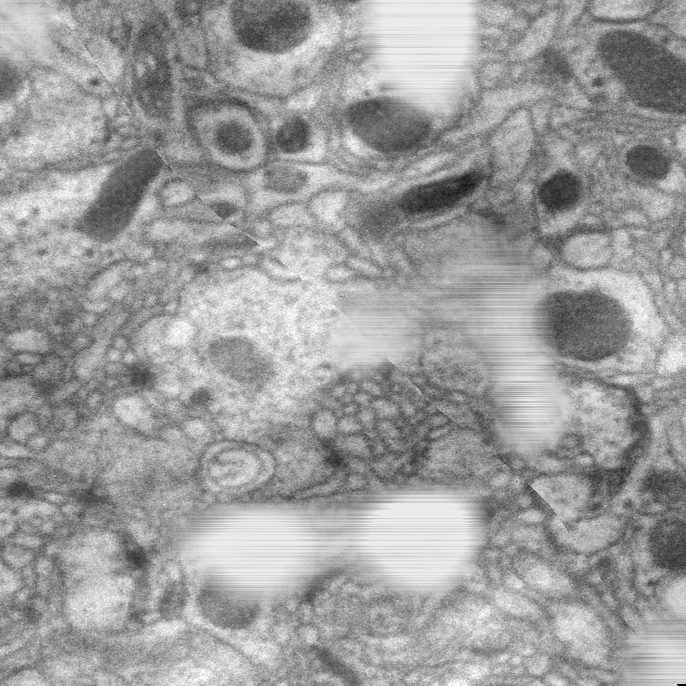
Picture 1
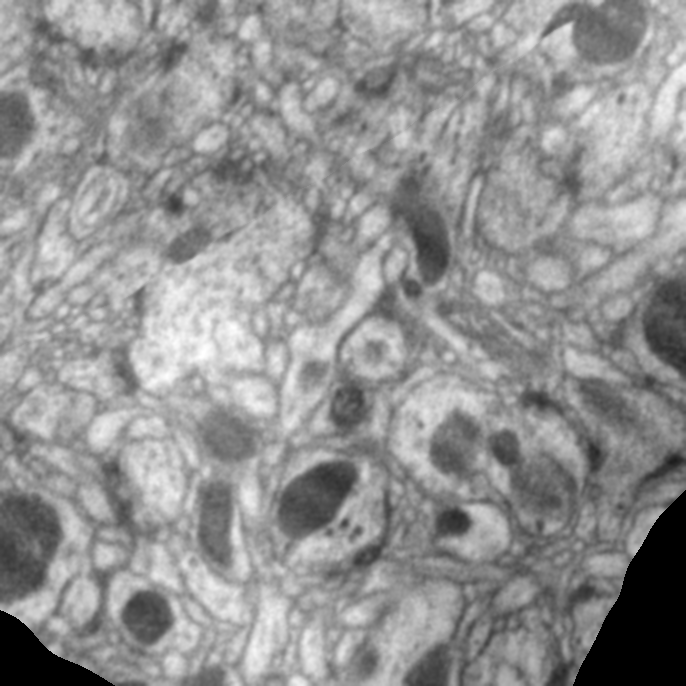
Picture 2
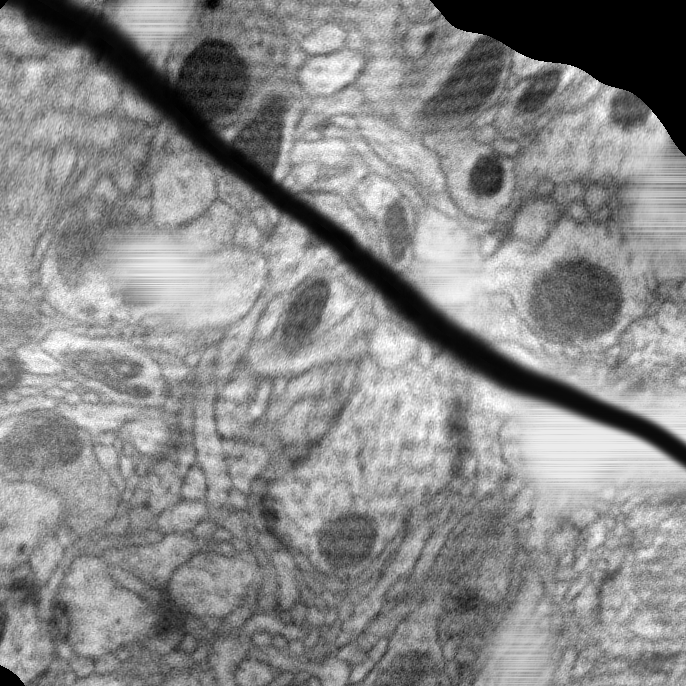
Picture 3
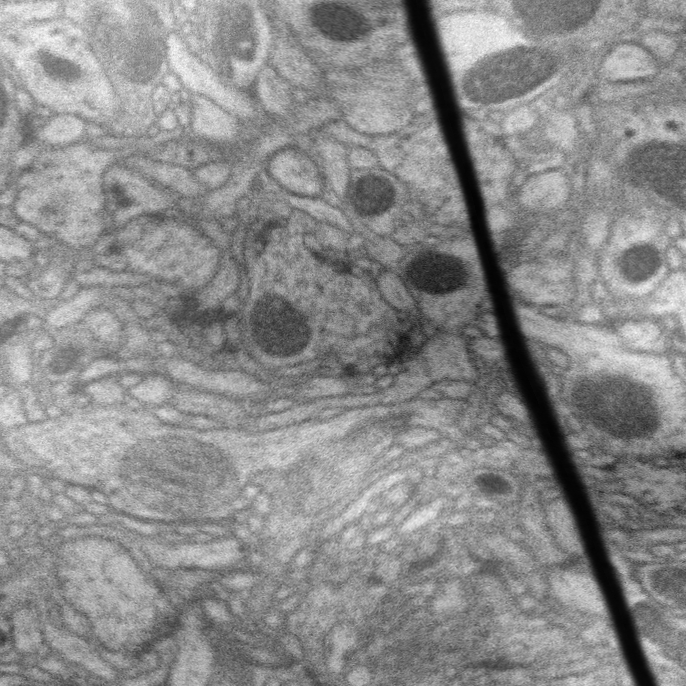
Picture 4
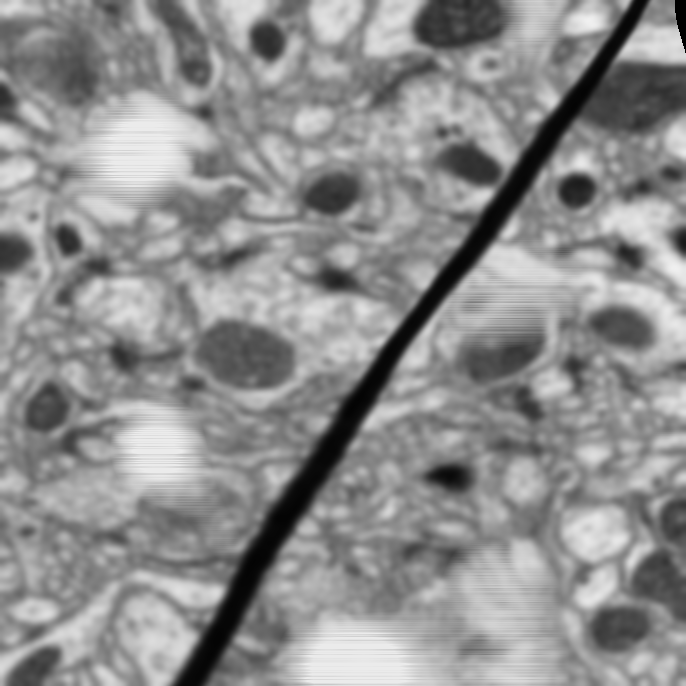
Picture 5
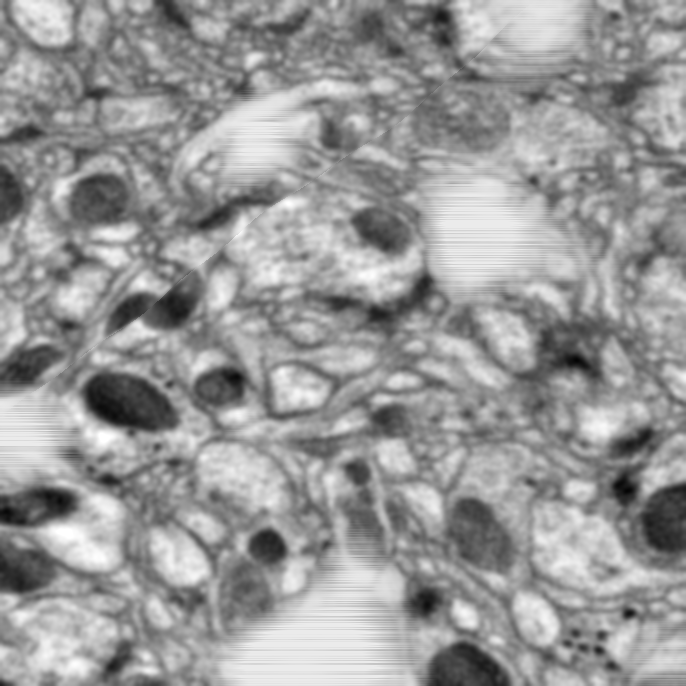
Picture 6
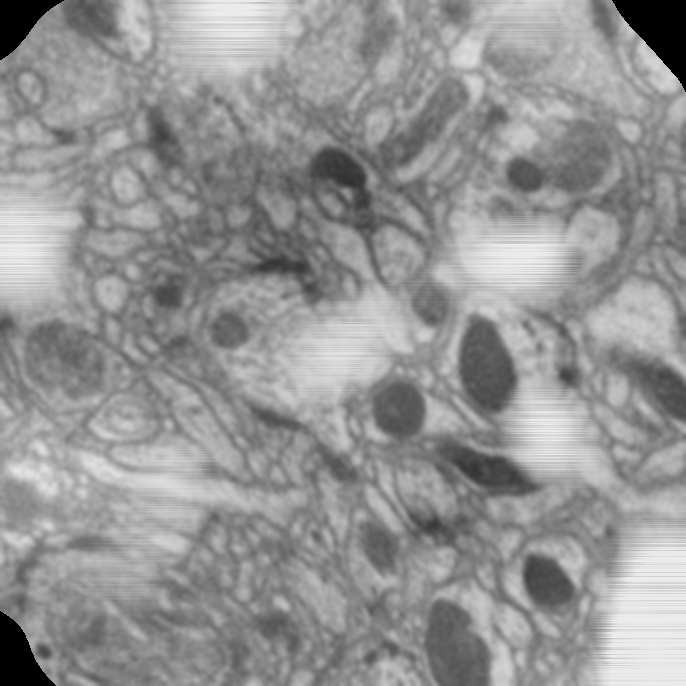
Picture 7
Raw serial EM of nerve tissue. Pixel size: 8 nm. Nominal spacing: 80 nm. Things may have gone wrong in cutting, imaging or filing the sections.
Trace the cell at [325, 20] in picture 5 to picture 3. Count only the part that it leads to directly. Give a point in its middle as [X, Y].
[183, 188]

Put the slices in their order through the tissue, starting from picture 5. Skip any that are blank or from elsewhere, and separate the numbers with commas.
5, 4, 3, 6, 7, 2, 1

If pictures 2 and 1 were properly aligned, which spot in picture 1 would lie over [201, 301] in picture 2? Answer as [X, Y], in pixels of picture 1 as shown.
[304, 328]

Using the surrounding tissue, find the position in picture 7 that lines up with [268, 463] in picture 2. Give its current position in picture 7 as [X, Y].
[434, 387]

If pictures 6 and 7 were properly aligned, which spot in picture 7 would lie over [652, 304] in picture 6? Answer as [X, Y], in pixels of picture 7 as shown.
[88, 103]

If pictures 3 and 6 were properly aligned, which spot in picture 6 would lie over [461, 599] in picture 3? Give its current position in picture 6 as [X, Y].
[333, 139]

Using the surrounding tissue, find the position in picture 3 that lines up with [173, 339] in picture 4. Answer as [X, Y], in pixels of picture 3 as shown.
[302, 638]

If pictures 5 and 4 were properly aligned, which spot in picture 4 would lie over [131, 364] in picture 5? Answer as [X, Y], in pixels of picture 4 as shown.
[172, 321]

